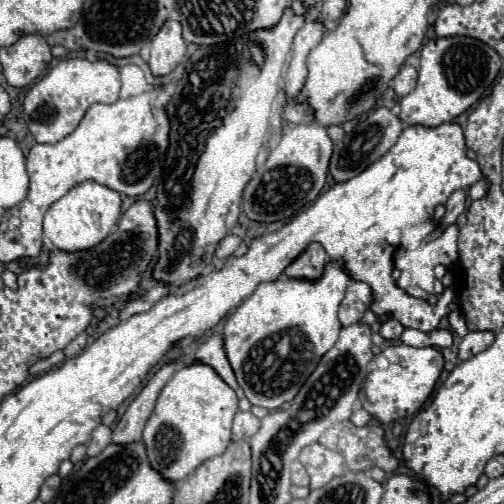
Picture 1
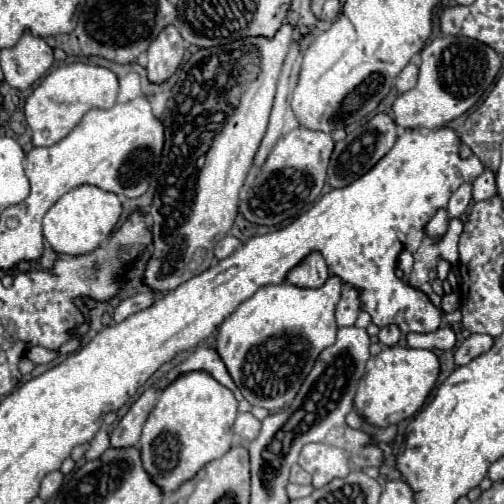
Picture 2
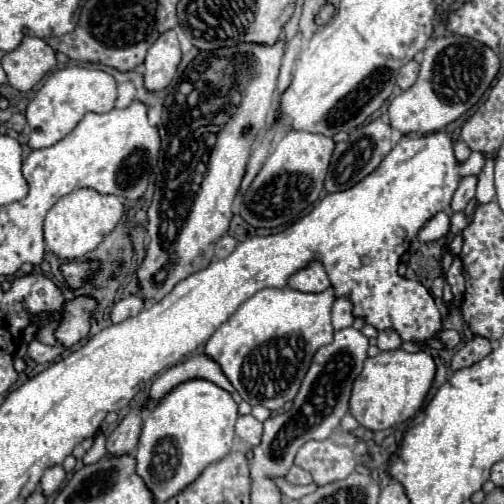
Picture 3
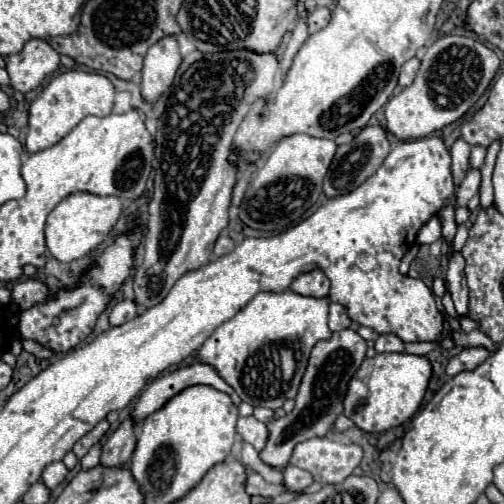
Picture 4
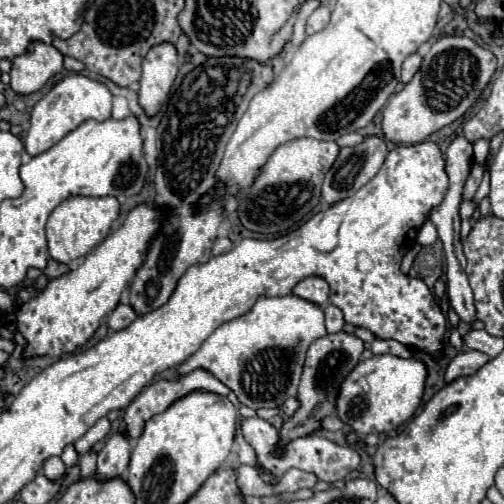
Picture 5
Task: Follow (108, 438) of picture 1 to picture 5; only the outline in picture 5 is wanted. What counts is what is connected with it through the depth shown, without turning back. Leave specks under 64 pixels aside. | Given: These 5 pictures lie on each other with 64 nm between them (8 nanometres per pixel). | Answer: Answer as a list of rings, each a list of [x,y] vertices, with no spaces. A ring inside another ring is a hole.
[[[88,452],[88,454],[84,454],[82,458],[80,458],[80,470],[82,470],[82,478],[84,476],[90,476],[90,474],[94,474],[96,472],[96,452]]]

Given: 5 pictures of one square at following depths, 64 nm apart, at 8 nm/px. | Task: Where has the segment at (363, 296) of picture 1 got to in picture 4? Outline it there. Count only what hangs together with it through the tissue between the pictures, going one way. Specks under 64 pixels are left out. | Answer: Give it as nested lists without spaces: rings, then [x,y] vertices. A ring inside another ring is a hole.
[[[330,304],[330,316],[328,316],[328,326],[332,332],[338,332],[338,330],[344,330],[352,324],[352,320],[348,318],[348,312],[342,304]]]

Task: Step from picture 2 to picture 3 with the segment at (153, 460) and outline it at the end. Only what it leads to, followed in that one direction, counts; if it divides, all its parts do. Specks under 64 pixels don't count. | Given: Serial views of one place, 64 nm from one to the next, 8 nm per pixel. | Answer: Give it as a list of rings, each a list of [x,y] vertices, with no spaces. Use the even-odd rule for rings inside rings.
[[[204,378],[178,384],[156,404],[156,408],[144,412],[142,434],[134,456],[138,460],[136,470],[152,490],[156,502],[176,496],[176,492],[180,492],[184,484],[192,484],[208,464],[214,464],[230,452],[236,418],[238,406],[232,396]]]

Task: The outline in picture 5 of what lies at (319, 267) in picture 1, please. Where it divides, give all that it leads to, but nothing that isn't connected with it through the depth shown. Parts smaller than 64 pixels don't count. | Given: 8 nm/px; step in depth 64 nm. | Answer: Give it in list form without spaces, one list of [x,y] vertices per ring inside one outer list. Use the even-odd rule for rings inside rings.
[[[320,276],[302,278],[302,280],[294,286],[294,290],[292,290],[292,294],[300,296],[300,298],[304,298],[304,300],[312,300],[314,304],[320,304],[320,306],[328,302],[328,292],[330,292],[330,286],[328,286],[328,282],[326,282],[324,278],[320,278]]]

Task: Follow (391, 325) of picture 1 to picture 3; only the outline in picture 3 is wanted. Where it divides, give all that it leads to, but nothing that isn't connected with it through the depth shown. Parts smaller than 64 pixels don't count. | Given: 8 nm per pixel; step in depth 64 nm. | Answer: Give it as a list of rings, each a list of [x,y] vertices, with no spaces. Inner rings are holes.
[[[382,330],[376,340],[378,340],[380,350],[396,350],[402,346],[402,340],[396,330]]]

